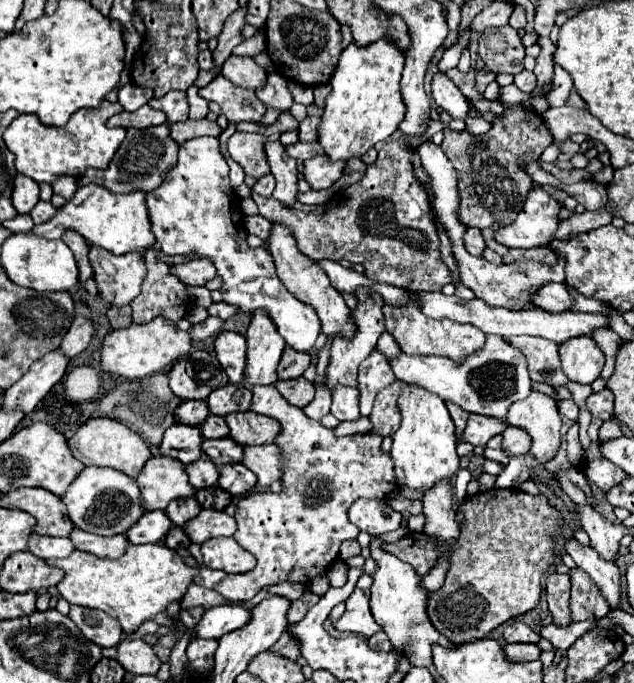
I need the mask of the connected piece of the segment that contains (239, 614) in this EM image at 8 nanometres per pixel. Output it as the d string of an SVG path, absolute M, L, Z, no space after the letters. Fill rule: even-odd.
M219 605L205 611L191 635L197 639L219 639L229 631L243 627L249 621L249 611L239 605Z

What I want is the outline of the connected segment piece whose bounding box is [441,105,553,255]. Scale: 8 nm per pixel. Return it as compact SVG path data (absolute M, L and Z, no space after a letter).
M507 105L501 119L495 119L493 113L485 113L483 117L487 117L487 121L491 121L493 125L487 135L471 137L467 131L445 129L441 149L459 173L459 219L467 227L481 229L487 247L491 247L499 255L507 255L509 247L501 247L501 243L497 243L493 235L497 229L501 229L501 225L505 225L499 221L515 221L527 199L529 189L533 187L531 177L521 169L517 159L537 159L553 143L553 139L541 115L523 109L521 105Z

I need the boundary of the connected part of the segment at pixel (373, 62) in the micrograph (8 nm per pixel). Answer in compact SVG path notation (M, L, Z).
M379 39L369 47L349 43L331 77L333 91L325 99L325 113L319 125L319 145L331 161L361 157L369 147L385 141L405 117L405 103L401 95L401 71L405 53L389 39Z

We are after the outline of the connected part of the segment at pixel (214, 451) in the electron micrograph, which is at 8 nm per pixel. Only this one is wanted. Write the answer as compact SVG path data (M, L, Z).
M215 439L215 441L203 441L203 453L217 465L223 467L227 463L241 463L243 447L239 443L233 443L233 439Z

